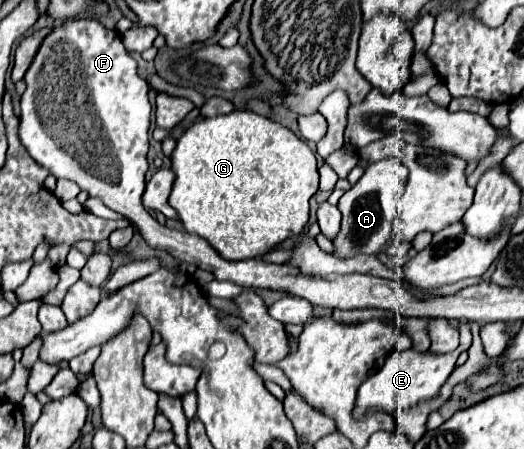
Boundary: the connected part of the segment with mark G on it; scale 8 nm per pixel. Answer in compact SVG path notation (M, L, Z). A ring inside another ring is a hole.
M234 110L228 116L206 118L178 138L172 152L176 182L170 206L178 212L184 228L208 240L226 260L248 260L266 256L280 242L300 234L310 218L310 198L318 190L316 156L288 128L250 110Z

